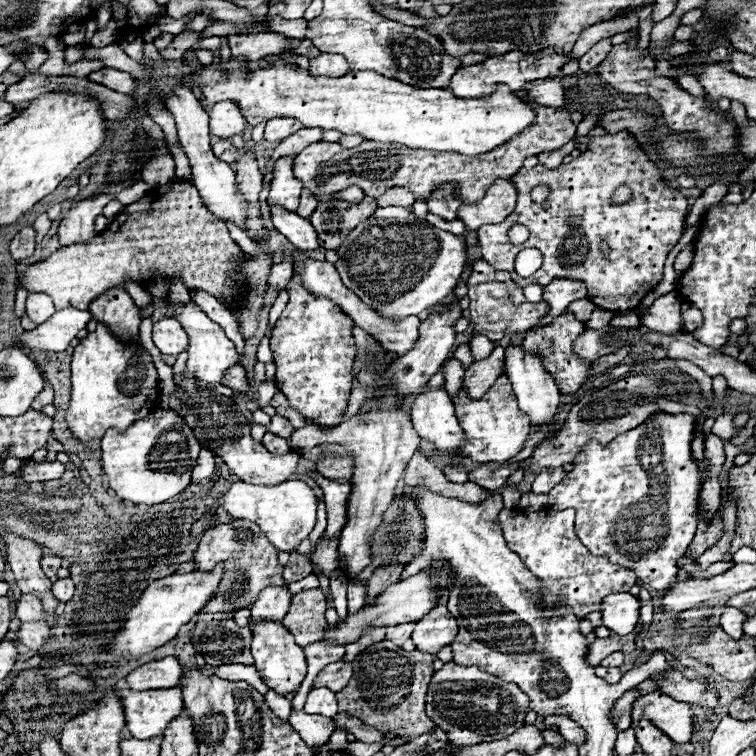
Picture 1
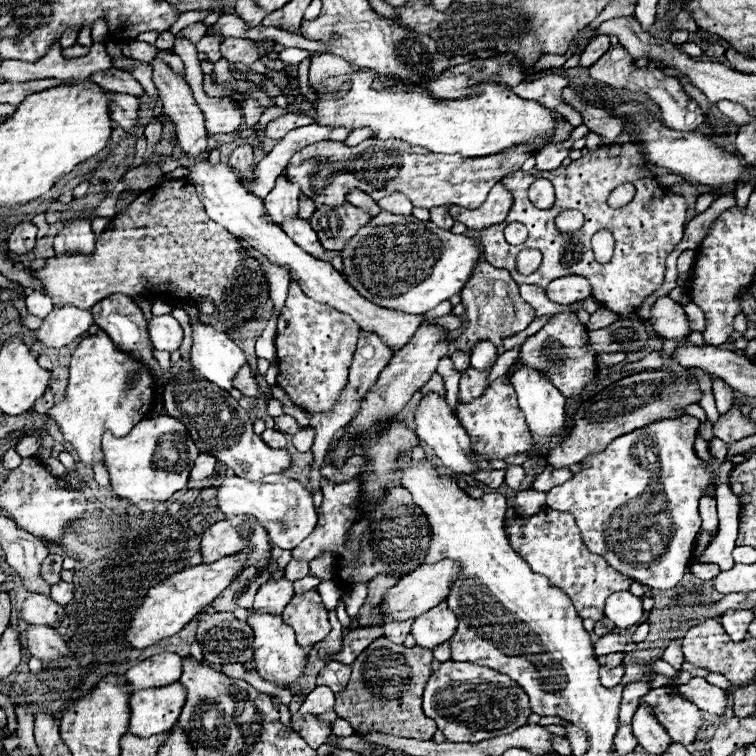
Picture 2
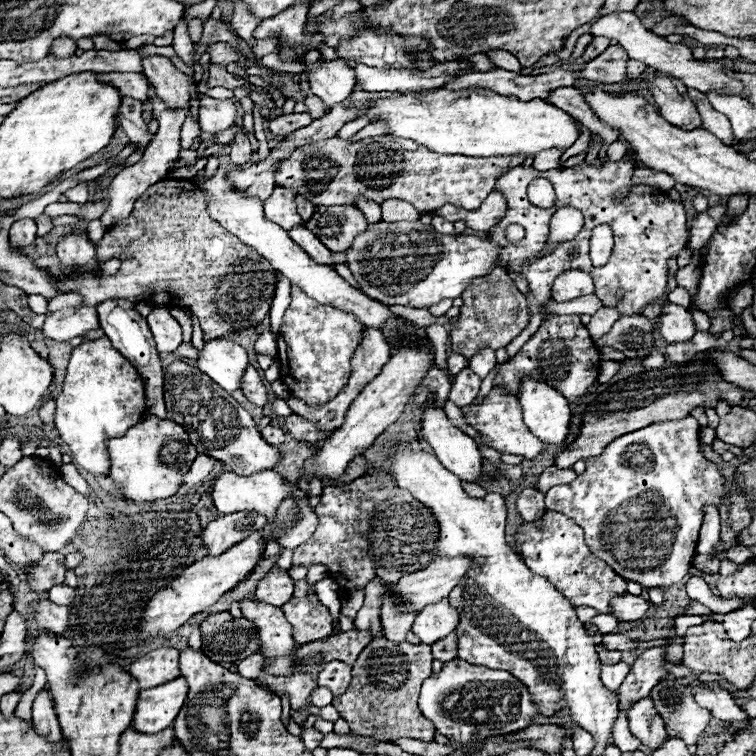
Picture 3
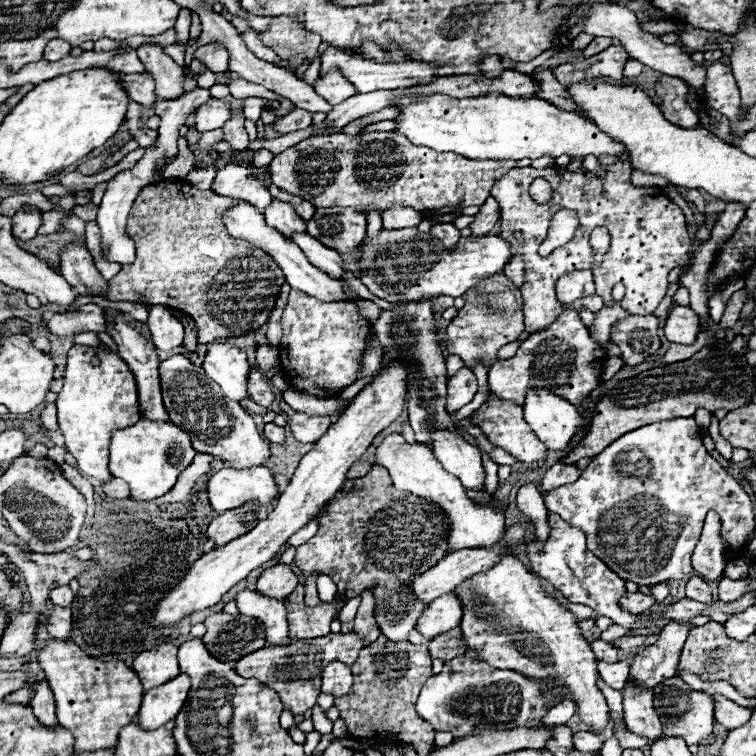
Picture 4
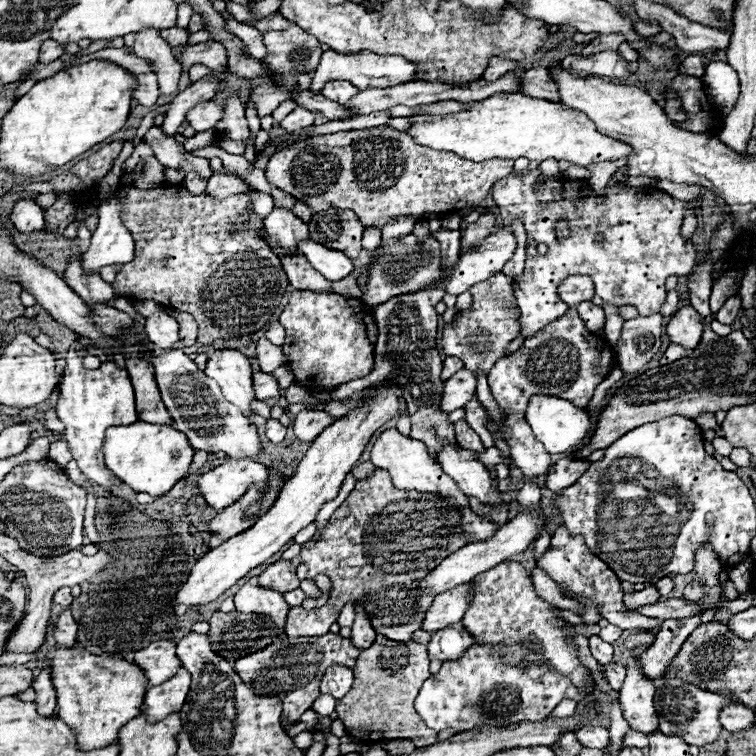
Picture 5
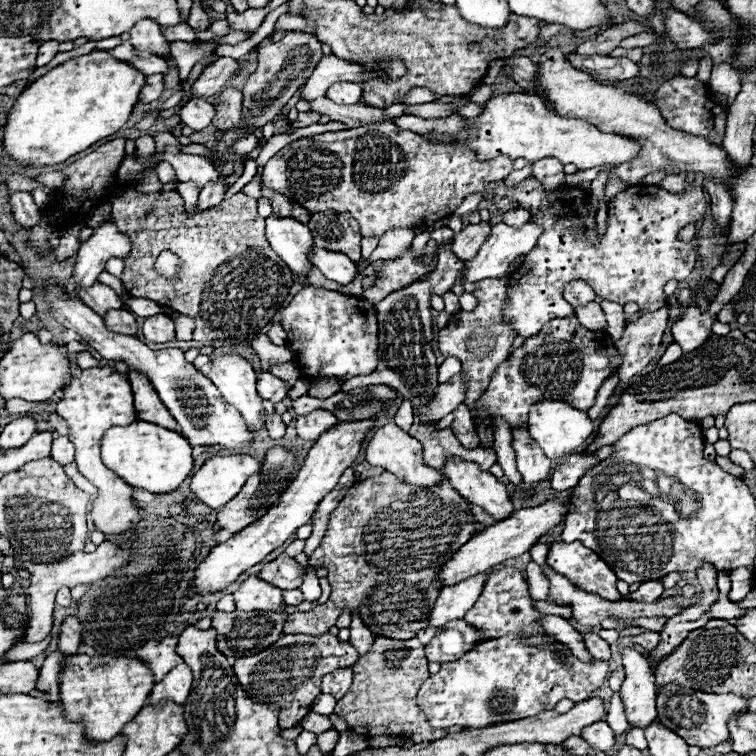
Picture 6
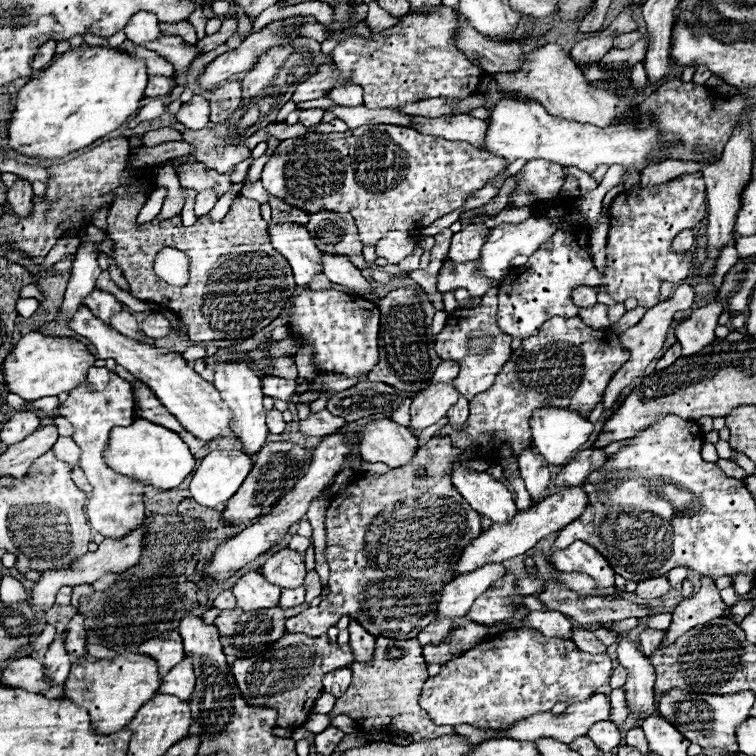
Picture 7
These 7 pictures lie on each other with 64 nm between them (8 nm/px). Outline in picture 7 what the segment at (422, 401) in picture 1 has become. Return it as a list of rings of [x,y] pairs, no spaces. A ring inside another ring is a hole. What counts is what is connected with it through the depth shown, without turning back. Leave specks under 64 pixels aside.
[[[456,464],[452,468],[452,484],[476,512],[492,518],[492,522],[506,522],[514,518],[516,504],[510,490],[488,472],[476,472]]]

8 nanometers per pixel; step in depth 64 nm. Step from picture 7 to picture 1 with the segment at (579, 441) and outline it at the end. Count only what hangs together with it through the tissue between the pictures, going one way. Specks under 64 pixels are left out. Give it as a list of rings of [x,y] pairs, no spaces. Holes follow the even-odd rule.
[[[508,346],[506,348],[506,376],[514,386],[514,394],[518,398],[520,410],[526,412],[532,420],[532,426],[554,424],[560,406],[560,390],[552,380],[552,374],[544,370],[542,360],[538,354],[524,350],[522,346]]]

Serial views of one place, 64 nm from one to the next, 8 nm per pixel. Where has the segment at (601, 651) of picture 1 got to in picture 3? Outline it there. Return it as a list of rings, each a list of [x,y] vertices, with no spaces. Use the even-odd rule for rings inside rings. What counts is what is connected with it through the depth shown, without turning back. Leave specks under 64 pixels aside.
[[[604,634],[600,642],[606,650],[634,650],[638,648],[638,642],[622,636],[622,634]]]

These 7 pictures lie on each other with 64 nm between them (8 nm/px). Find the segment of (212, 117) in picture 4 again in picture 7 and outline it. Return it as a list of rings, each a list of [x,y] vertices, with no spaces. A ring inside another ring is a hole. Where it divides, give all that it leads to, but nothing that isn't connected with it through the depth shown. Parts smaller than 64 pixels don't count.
[[[194,95],[189,102],[182,104],[176,120],[190,130],[200,130],[210,122],[210,104],[201,95]]]

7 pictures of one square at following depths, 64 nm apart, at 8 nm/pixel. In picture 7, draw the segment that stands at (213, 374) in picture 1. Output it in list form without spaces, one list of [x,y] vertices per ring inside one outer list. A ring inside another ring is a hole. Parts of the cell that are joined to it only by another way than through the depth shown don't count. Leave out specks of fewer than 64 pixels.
[[[218,362],[216,372],[214,372],[214,386],[220,390],[222,400],[230,406],[234,414],[234,432],[238,434],[244,452],[254,458],[254,454],[262,448],[266,436],[268,436],[268,426],[266,426],[266,410],[262,406],[262,390],[260,390],[260,378],[254,374],[254,370],[248,368],[246,362]]]

